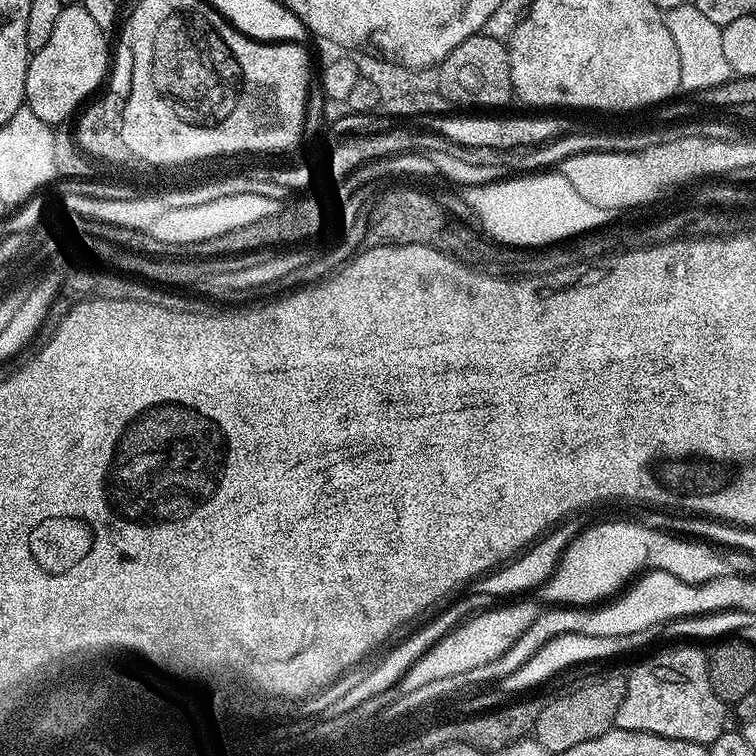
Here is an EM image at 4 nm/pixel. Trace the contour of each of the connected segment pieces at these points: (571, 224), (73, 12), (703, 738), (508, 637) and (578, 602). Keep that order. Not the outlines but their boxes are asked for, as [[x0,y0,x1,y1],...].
[[468,172,608,248],[24,2,110,126],[615,648,726,746],[402,598,541,691],[539,518,653,606]]

